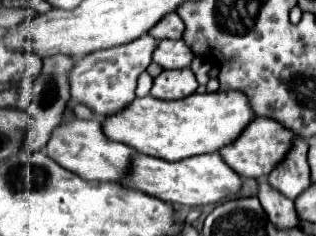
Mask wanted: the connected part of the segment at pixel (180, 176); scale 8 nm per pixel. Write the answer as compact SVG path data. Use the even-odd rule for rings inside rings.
M209 153L209 155L197 155L193 159L183 159L177 163L169 163L157 157L147 157L147 155L135 155L133 159L133 169L129 171L127 179L121 183L125 187L139 189L143 193L149 193L151 197L157 197L167 203L179 203L187 207L201 207L201 205L217 205L223 199L233 199L239 195L243 177L237 175L223 159L219 153Z

